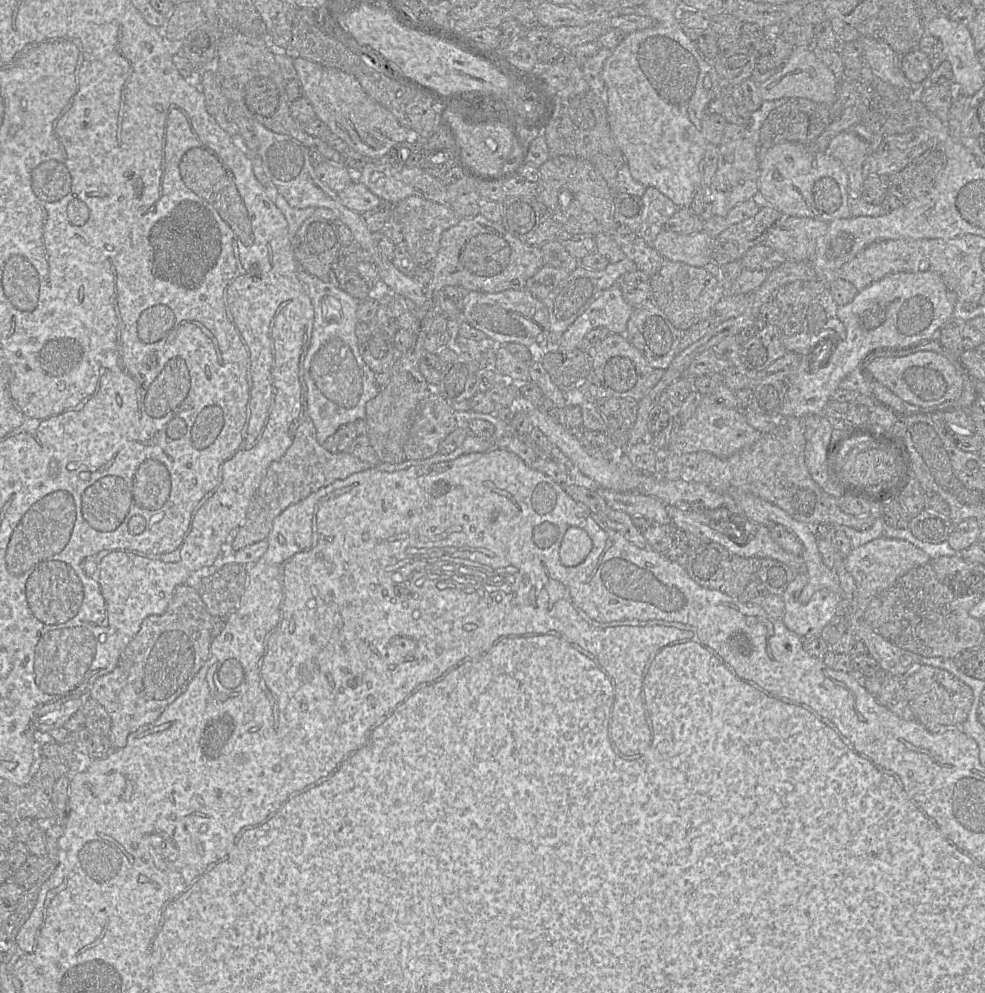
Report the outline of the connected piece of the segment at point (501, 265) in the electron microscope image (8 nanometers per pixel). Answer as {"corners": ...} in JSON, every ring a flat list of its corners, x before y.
{"corners":[[479,213,478,215,471,218,461,218,460,221,456,225,448,228,442,233,438,253,435,259,433,260,433,276,432,276,431,282,428,284,428,286,426,286,426,294,428,298,433,299,434,304,435,304,435,297,437,296,437,294,440,291,442,291,442,289,445,286,448,286,448,285,462,286,468,291,480,291,480,292,485,292,485,293,498,293,505,290,521,290,521,289,525,289,526,281,530,277,532,277,543,265,544,265,543,254,540,247,530,246,522,242,521,240,519,240,518,238,510,234,500,222,488,220,482,214]]}

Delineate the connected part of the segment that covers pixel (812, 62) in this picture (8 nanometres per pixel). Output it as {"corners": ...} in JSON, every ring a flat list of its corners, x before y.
{"corners":[[795,47,787,63,773,76,759,84,758,91,763,101,799,98,832,104,836,99,837,77,817,59,812,47]]}

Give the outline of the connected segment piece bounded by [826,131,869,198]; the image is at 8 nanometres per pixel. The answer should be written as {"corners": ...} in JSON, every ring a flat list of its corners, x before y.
{"corners":[[845,131,830,141,826,153,837,159,846,170,849,198,859,197,864,181,862,167,869,154,866,144,851,131]]}

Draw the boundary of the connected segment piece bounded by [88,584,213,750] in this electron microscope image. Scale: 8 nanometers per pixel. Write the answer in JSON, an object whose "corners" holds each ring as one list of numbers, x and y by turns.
{"corners":[[176,586,166,611,150,615,122,652,116,667,92,684,88,697,96,700,111,718,109,739,112,750,123,749,128,736,157,720,166,707,180,696,210,654,212,616,198,588]]}

